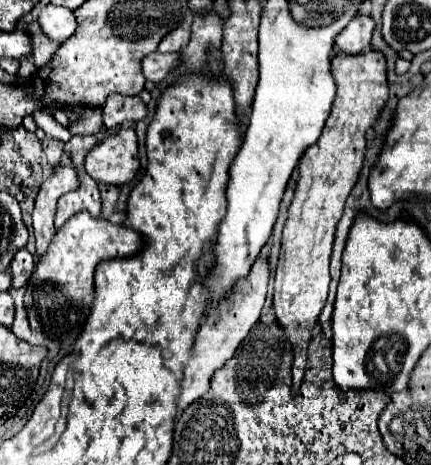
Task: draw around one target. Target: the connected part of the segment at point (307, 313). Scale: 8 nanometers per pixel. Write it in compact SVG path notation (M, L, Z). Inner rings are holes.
M381 51L361 55L337 53L331 61L337 83L337 95L331 115L323 127L321 137L313 143L299 161L299 179L289 219L283 229L283 245L275 271L273 307L279 325L283 325L287 339L295 347L293 363L293 389L299 389L305 363L307 345L313 335L313 325L319 319L329 291L329 255L335 239L337 223L343 215L345 201L357 183L365 159L365 133L379 119L385 103L389 101L387 89L387 61Z

